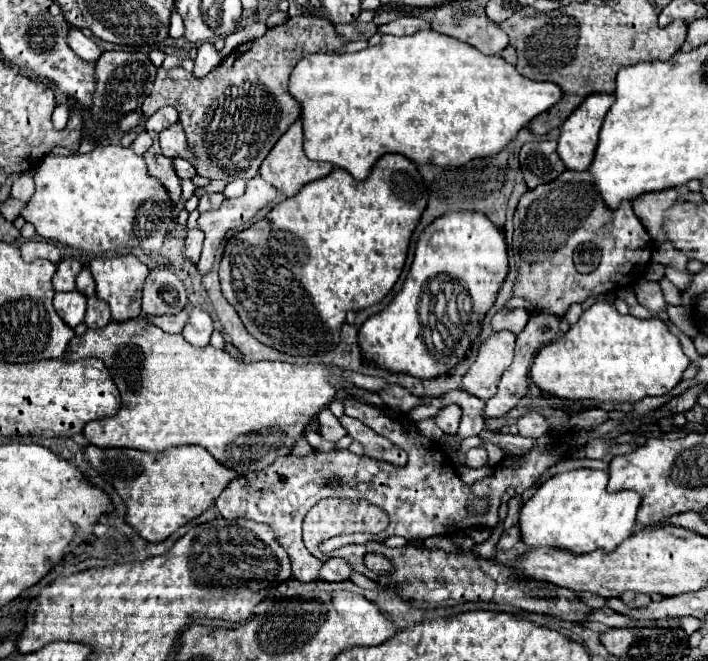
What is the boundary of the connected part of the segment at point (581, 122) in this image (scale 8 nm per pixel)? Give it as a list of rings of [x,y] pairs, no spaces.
[[[592,94],[562,124],[558,156],[568,170],[586,170],[590,166],[598,144],[598,132],[612,102],[612,94]]]

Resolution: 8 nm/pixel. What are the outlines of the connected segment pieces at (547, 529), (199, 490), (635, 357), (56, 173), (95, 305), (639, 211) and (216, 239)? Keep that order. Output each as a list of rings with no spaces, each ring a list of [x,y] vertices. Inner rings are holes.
[[[578,468],[548,478],[520,510],[522,542],[532,548],[552,546],[574,554],[586,554],[596,548],[616,548],[634,532],[642,498],[634,490],[608,492],[606,484],[608,472],[590,468]]]
[[[88,444],[82,448],[84,456],[88,458],[88,464],[96,468],[96,472],[114,486],[118,496],[122,498],[126,506],[126,522],[148,542],[162,542],[172,532],[176,532],[180,526],[190,522],[192,518],[200,516],[208,510],[208,506],[216,500],[220,490],[224,490],[224,484],[228,484],[238,474],[234,470],[228,470],[222,466],[206,448],[202,446],[180,446],[174,450],[168,450],[164,454],[148,454],[132,448],[98,448],[94,444]]]
[[[596,302],[580,320],[556,342],[544,346],[530,368],[530,376],[538,388],[546,394],[554,394],[568,400],[594,398],[600,402],[638,402],[646,396],[664,396],[680,380],[684,370],[690,366],[690,358],[684,354],[680,340],[668,330],[666,322],[660,318],[636,318],[632,314],[620,314],[608,302]]]
[[[96,146],[88,154],[76,156],[46,156],[34,174],[36,192],[24,208],[22,216],[36,226],[36,232],[44,238],[58,240],[70,248],[102,254],[130,248],[144,248],[158,252],[164,246],[166,236],[176,226],[176,210],[168,190],[162,182],[148,174],[142,156],[124,146]]]
[[[90,298],[88,300],[88,310],[86,310],[86,324],[88,328],[104,328],[110,322],[110,310],[108,304],[104,304],[100,298]]]
[[[664,190],[660,194],[644,194],[636,198],[636,202],[632,202],[636,216],[640,218],[640,222],[644,224],[644,228],[648,230],[650,238],[656,244],[666,242],[666,232],[662,228],[662,222],[666,212],[676,204],[676,200],[678,200],[676,190]]]
[[[260,174],[252,180],[248,180],[248,186],[246,186],[246,192],[240,196],[240,198],[226,198],[222,202],[222,206],[218,210],[212,210],[212,212],[204,212],[200,214],[198,218],[198,226],[202,228],[204,232],[204,248],[202,248],[202,256],[200,256],[200,262],[196,264],[198,272],[200,274],[206,274],[210,268],[212,268],[212,262],[214,262],[214,254],[222,242],[222,238],[234,230],[234,228],[240,228],[244,222],[248,222],[260,208],[264,208],[268,202],[272,202],[276,198],[276,188],[272,184],[268,184]]]

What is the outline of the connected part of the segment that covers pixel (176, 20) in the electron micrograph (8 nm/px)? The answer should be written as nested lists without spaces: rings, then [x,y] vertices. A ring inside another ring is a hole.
[[[176,6],[172,8],[172,16],[170,16],[170,36],[172,38],[180,38],[182,36],[182,30],[184,26],[182,26],[182,18],[180,18],[180,14],[178,14],[178,10],[176,10]]]

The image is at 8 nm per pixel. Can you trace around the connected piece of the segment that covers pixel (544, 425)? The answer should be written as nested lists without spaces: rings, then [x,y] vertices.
[[[528,412],[518,420],[518,434],[526,438],[540,438],[540,434],[548,432],[548,422],[538,412]]]

